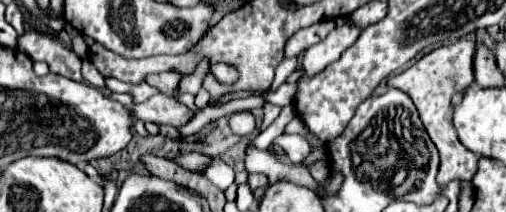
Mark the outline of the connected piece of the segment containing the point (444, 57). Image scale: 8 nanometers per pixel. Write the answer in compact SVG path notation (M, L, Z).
M458 39L456 43L442 45L428 55L424 55L420 61L416 61L412 67L406 71L394 75L388 79L388 87L396 87L410 95L414 105L418 107L418 115L424 123L426 133L434 141L440 153L440 171L438 171L438 183L446 185L452 179L466 179L470 181L474 171L478 169L478 155L468 151L456 137L456 131L452 127L452 95L456 91L464 91L474 83L474 73L472 73L472 57L474 57L474 47L476 41L468 39Z

